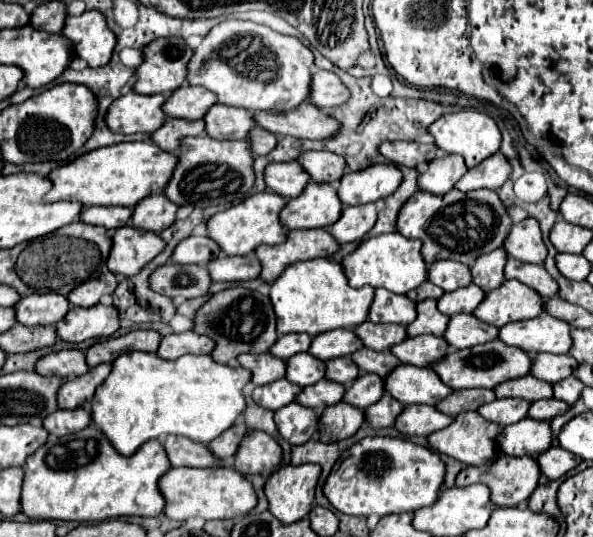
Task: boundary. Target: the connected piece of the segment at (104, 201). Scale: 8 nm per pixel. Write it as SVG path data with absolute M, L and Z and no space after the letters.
M136 141L136 143L120 143L110 145L108 149L90 151L76 161L54 169L50 179L54 181L52 191L44 201L80 201L84 207L92 205L120 205L134 207L144 197L152 193L162 193L172 173L178 165L176 153L166 153L152 141Z

